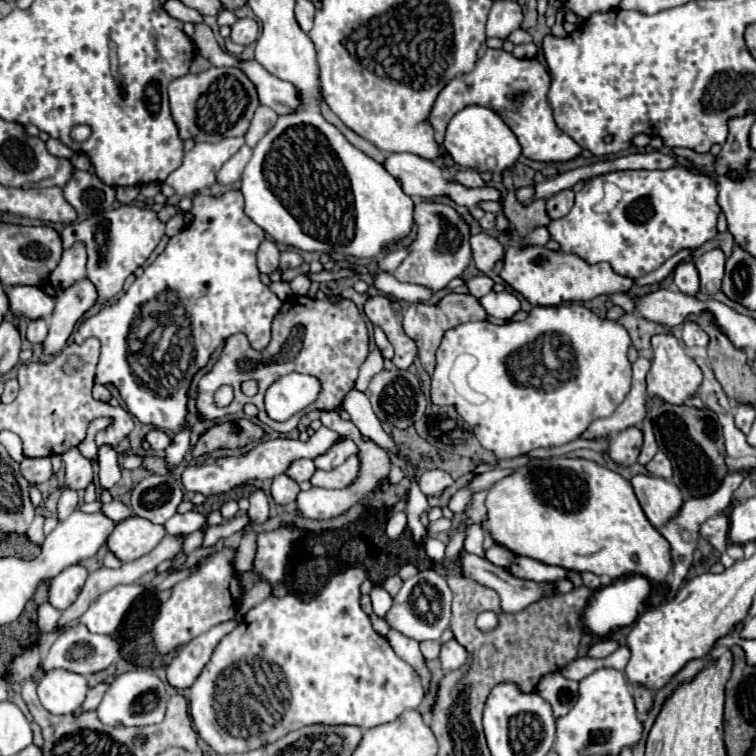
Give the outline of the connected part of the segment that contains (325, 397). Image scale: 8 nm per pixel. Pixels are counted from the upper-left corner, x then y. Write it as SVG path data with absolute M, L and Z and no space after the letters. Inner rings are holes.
M292 295L284 301L280 313L274 317L272 341L264 353L254 351L244 333L236 333L230 339L226 339L226 345L222 349L218 363L198 383L198 411L204 419L220 419L224 415L242 411L244 403L254 403L258 407L258 419L264 425L272 427L278 433L290 433L292 429L296 429L302 413L290 417L284 423L272 421L264 411L266 387L270 387L270 383L274 383L274 379L280 379L280 375L290 373L290 371L314 375L322 381L322 391L320 391L320 397L310 405L310 411L312 409L334 411L334 409L342 407L346 393L354 387L356 377L358 377L358 369L364 363L366 355L368 355L366 323L360 317L360 311L356 309L356 305L352 301L344 299L342 303L334 305L328 299L320 301L320 299ZM246 379L258 381L258 393L254 397L246 397L240 391L240 385ZM222 385L230 385L234 389L234 399L228 407L218 407L214 401L214 393Z

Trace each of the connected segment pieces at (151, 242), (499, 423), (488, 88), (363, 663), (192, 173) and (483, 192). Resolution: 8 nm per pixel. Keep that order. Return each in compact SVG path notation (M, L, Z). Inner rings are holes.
M122 205L118 209L104 211L84 221L74 221L66 225L60 237L64 249L70 249L76 241L84 243L88 251L86 277L94 283L98 291L96 303L106 305L112 297L116 297L122 291L126 277L132 275L138 267L142 267L144 261L150 257L152 249L160 243L160 239L164 237L164 223L158 221L154 211L146 211L136 205Z
M580 303L558 305L558 307L532 307L524 321L508 321L504 325L494 325L490 321L474 321L458 325L446 331L442 345L436 353L436 367L430 383L430 399L434 405L454 405L456 411L470 423L474 435L482 447L492 451L498 459L518 457L536 447L558 447L580 437L580 433L598 417L608 417L614 413L618 403L630 391L630 361L626 357L630 347L628 331L610 319L600 319ZM542 333L558 333L570 341L570 379L558 379L558 385L546 389L544 385L524 387L520 381L508 375L506 357L534 341Z
M488 49L484 57L476 61L474 71L458 75L458 79L452 79L440 91L430 113L430 123L434 127L438 143L442 145L448 121L468 105L482 105L496 111L502 121L512 129L524 157L544 163L572 161L582 153L582 147L554 123L554 113L546 97L548 89L550 75L538 63L538 59L518 59L504 49Z
M350 567L342 573L336 573L328 583L326 587L322 589L322 593L312 599L312 601L305 602L294 595L286 595L282 599L270 595L268 599L264 599L260 605L256 605L254 609L250 609L244 619L236 625L236 629L232 633L228 633L220 643L218 647L214 649L214 655L212 659L208 661L208 665L202 669L202 673L198 675L198 679L194 681L194 685L190 687L190 717L194 721L194 727L198 731L198 735L218 753L222 755L234 755L234 753L246 753L250 749L256 749L256 747L262 747L266 743L272 743L276 739L280 739L282 735L290 733L290 731L296 731L304 725L312 725L312 723L326 723L326 725L344 725L344 723L350 723L350 725L358 725L362 729L370 729L370 727L376 727L376 725L382 725L382 723L388 723L388 721L394 721L400 713L408 711L408 709L416 709L424 697L424 687L422 687L422 681L420 677L416 677L414 669L402 661L394 651L392 647L388 645L388 641L372 629L372 623L370 623L370 617L362 611L360 607L360 583L364 581L366 573L364 569L360 567ZM274 665L278 665L282 669L282 673L286 675L286 681L274 681Z
M228 137L228 139L222 139L218 143L196 143L192 151L188 151L184 155L184 161L182 161L182 167L178 167L178 171L172 171L166 179L168 185L174 187L174 191L178 195L194 195L202 189L208 189L216 183L216 175L218 175L218 169L244 145L244 137Z
M394 153L394 155L388 155L384 167L386 167L386 171L390 171L390 175L396 177L398 183L402 183L402 189L410 197L432 199L436 195L444 195L444 197L450 197L456 205L466 205L466 207L474 207L474 205L478 205L482 201L500 201L502 199L502 191L500 189L496 189L496 187L480 187L480 189L464 187L458 181L452 181L452 179L446 177L444 165L434 163L434 161L426 161L426 159L422 159L418 155L412 155L412 153Z

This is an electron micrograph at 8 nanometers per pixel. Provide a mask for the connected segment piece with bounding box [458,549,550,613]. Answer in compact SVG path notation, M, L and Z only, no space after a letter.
M462 549L458 553L458 561L460 561L460 571L466 577L478 581L484 587L494 589L500 595L502 609L506 613L522 611L524 607L534 603L534 599L540 599L542 595L550 593L550 591L542 591L542 587L546 587L546 583L516 579L506 569L500 569L500 567L492 565L488 559L468 553L466 549Z

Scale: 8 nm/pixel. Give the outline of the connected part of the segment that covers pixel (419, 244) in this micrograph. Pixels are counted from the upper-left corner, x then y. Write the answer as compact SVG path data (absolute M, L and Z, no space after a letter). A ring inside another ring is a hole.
M422 201L414 209L414 223L418 225L418 239L410 245L410 255L394 271L394 277L402 283L424 285L432 291L444 289L452 279L460 277L472 261L470 229L462 217L448 205Z

